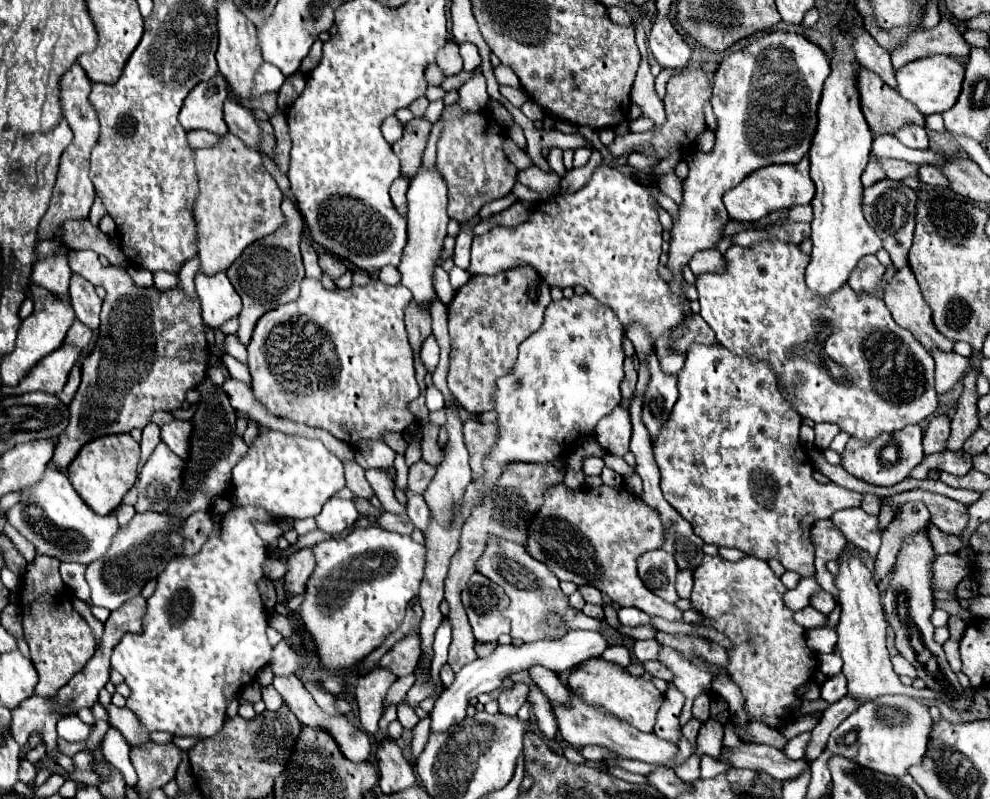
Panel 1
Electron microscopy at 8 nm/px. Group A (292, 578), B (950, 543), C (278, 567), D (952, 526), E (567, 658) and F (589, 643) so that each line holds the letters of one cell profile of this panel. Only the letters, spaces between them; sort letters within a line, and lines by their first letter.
A
B
C
D
E F

